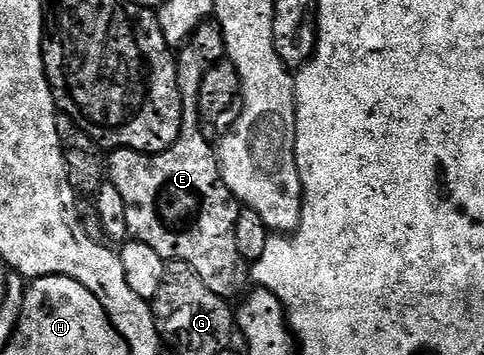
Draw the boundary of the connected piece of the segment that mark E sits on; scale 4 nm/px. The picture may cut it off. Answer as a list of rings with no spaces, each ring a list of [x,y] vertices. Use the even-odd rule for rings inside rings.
[[[210,20],[198,28],[177,53],[177,79],[179,88],[183,91],[183,129],[179,132],[179,138],[163,153],[116,149],[106,158],[105,173],[109,184],[117,187],[117,191],[121,191],[121,199],[125,199],[127,232],[134,240],[153,247],[153,251],[157,251],[157,255],[161,255],[165,262],[189,263],[189,267],[193,267],[197,275],[201,275],[205,287],[209,287],[213,295],[239,299],[249,289],[249,261],[243,258],[243,253],[239,250],[239,237],[235,234],[241,206],[223,181],[216,146],[207,141],[199,130],[199,88],[211,66],[224,60],[228,53],[229,46],[225,43],[218,23]]]

